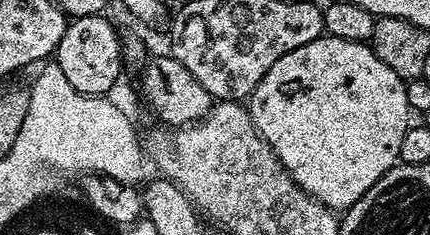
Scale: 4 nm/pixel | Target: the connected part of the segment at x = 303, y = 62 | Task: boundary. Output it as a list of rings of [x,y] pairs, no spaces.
[[[322,35],[316,37],[311,43],[303,43],[303,47],[295,47],[295,51],[287,51],[287,55],[280,57],[271,67],[271,71],[263,75],[261,82],[249,94],[247,108],[249,117],[253,120],[253,126],[257,128],[261,138],[275,151],[275,155],[281,160],[285,170],[293,176],[297,186],[310,193],[316,201],[323,203],[329,209],[344,211],[350,209],[388,169],[398,164],[399,146],[403,143],[403,135],[407,135],[411,124],[411,110],[407,103],[405,87],[406,82],[402,81],[399,75],[395,75],[395,71],[391,71],[391,67],[387,67],[387,63],[383,63],[383,59],[379,59],[379,55],[375,55],[366,42]]]

